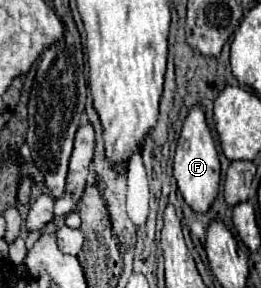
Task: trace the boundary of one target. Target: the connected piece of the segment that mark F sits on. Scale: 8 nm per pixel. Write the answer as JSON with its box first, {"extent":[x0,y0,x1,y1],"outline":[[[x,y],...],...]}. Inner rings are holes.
{"extent":[174,105,220,213],"outline":[[[194,105],[194,109],[188,113],[182,125],[182,131],[176,143],[176,153],[174,153],[174,179],[176,179],[178,191],[182,193],[184,201],[190,205],[192,211],[206,213],[210,209],[210,205],[214,203],[218,195],[220,161],[218,161],[218,151],[200,105]]]}

